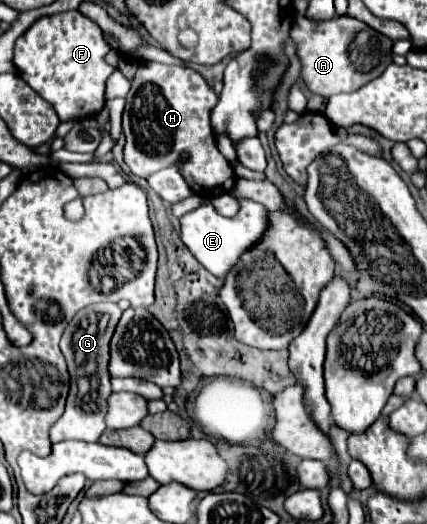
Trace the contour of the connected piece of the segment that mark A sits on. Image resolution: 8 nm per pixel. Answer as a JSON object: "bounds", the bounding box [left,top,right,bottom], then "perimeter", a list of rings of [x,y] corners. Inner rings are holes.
{"bounds":[290,16,394,98],"perimeter":[[[298,16],[290,36],[298,46],[298,56],[302,60],[302,78],[306,88],[312,94],[318,94],[324,98],[362,88],[370,80],[378,78],[392,62],[394,40],[390,40],[388,36],[382,36],[380,32],[372,30],[364,22],[350,16],[340,16],[334,20],[326,20],[322,24],[308,20],[304,16]]]}

